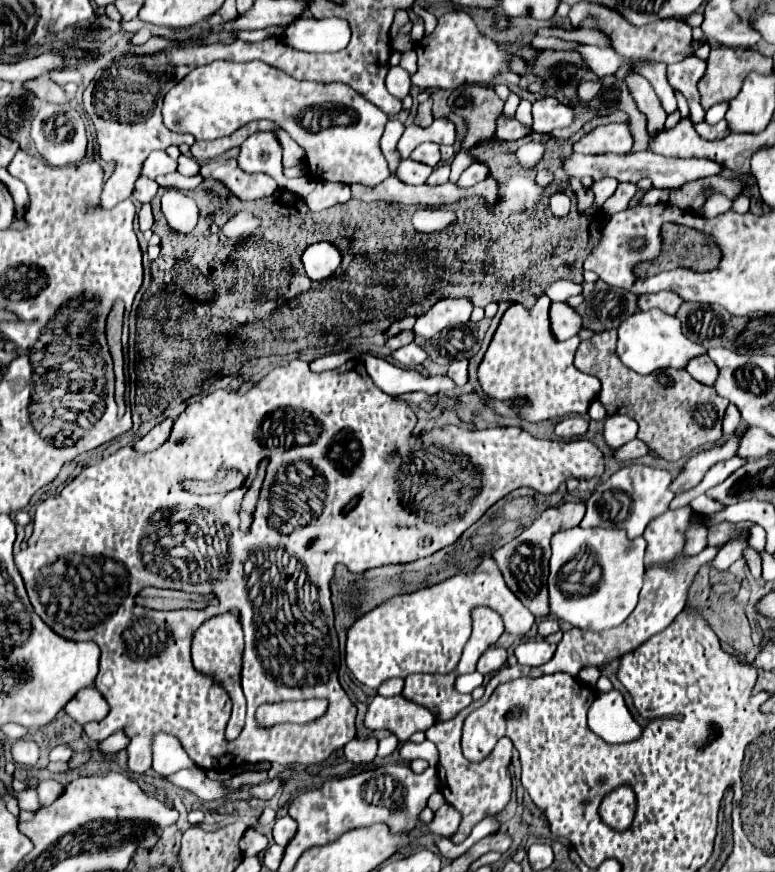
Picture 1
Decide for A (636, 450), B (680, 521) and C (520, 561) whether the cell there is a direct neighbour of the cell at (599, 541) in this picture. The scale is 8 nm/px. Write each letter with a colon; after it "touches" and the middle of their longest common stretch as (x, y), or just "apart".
A: apart
B: touches (645, 549)
C: touches (549, 560)

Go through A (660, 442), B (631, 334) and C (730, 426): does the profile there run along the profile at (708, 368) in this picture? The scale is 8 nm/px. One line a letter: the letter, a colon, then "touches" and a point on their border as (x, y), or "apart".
A: touches (696, 379)
B: touches (694, 358)
C: apart

